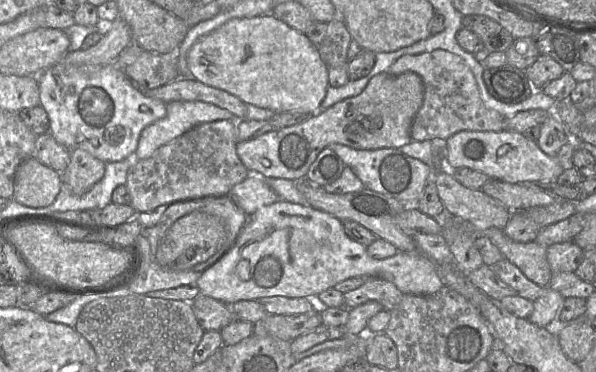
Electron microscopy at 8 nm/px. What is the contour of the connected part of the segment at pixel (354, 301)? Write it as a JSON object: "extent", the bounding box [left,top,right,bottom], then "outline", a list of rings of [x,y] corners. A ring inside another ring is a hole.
{"extent":[343,277,404,312],"outline":[[[367,277],[360,287],[343,295],[344,307],[349,311],[369,301],[376,301],[389,312],[401,303],[404,296],[394,283],[378,277]]]}

